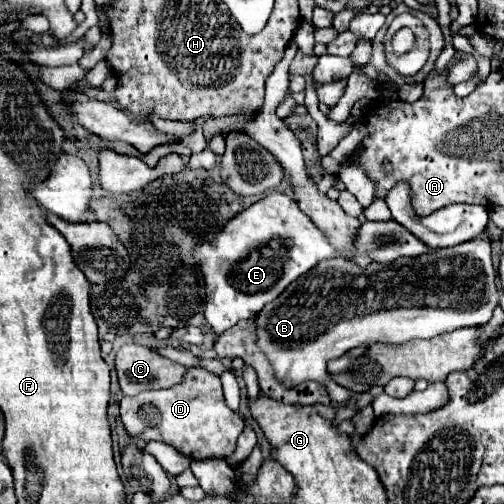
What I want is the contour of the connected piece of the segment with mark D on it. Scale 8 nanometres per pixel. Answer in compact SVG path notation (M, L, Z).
M201 368L187 370L185 380L169 390L145 390L133 398L123 398L121 420L133 438L165 442L191 460L227 458L245 428L243 418L225 404L219 376Z

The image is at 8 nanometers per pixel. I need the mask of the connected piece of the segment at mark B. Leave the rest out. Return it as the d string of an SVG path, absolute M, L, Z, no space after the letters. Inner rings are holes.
M487 228L469 242L463 242L453 248L433 250L415 258L401 256L393 262L379 264L371 262L367 268L361 268L357 262L347 258L329 258L321 260L315 268L303 274L299 280L289 284L283 294L257 316L257 336L259 348L267 354L275 378L287 386L295 388L305 380L317 380L327 386L331 400L345 402L351 392L333 384L327 378L327 362L339 358L355 346L369 346L375 342L403 344L413 338L433 338L445 332L453 332L465 326L483 326L491 320L493 310L499 306L497 276L491 264L491 236Z

